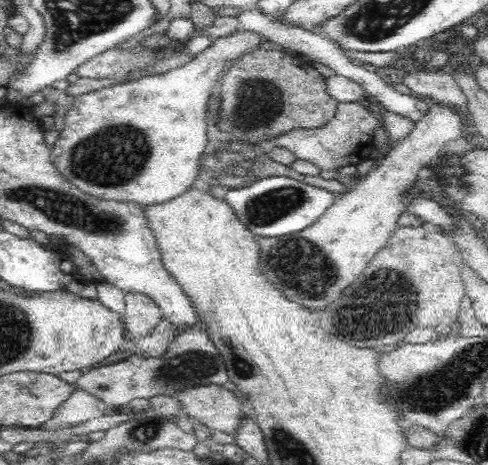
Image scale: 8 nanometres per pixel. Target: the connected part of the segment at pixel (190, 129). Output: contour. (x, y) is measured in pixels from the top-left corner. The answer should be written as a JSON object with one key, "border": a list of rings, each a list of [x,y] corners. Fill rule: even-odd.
{"border":[[[239,30],[230,36],[215,39],[192,64],[186,64],[166,74],[150,75],[129,83],[116,83],[78,95],[72,103],[72,108],[66,113],[60,137],[50,150],[54,169],[74,188],[105,201],[132,203],[143,208],[176,198],[194,182],[200,169],[200,159],[207,144],[205,96],[212,90],[216,74],[223,70],[225,59],[236,60],[260,41],[256,34]]]}

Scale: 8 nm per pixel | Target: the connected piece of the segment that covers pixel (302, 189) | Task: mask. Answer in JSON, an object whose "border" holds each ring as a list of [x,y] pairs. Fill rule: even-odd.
{"border":[[[290,176],[261,178],[249,186],[223,190],[223,195],[231,203],[240,222],[261,237],[283,237],[304,230],[315,223],[339,196],[326,188],[306,184]]]}

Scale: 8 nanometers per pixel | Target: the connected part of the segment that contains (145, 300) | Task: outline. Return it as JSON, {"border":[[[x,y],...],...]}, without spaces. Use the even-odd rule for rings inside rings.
{"border":[[[124,292],[124,314],[128,318],[128,328],[134,338],[148,334],[148,328],[158,322],[161,316],[159,306],[143,292]]]}

